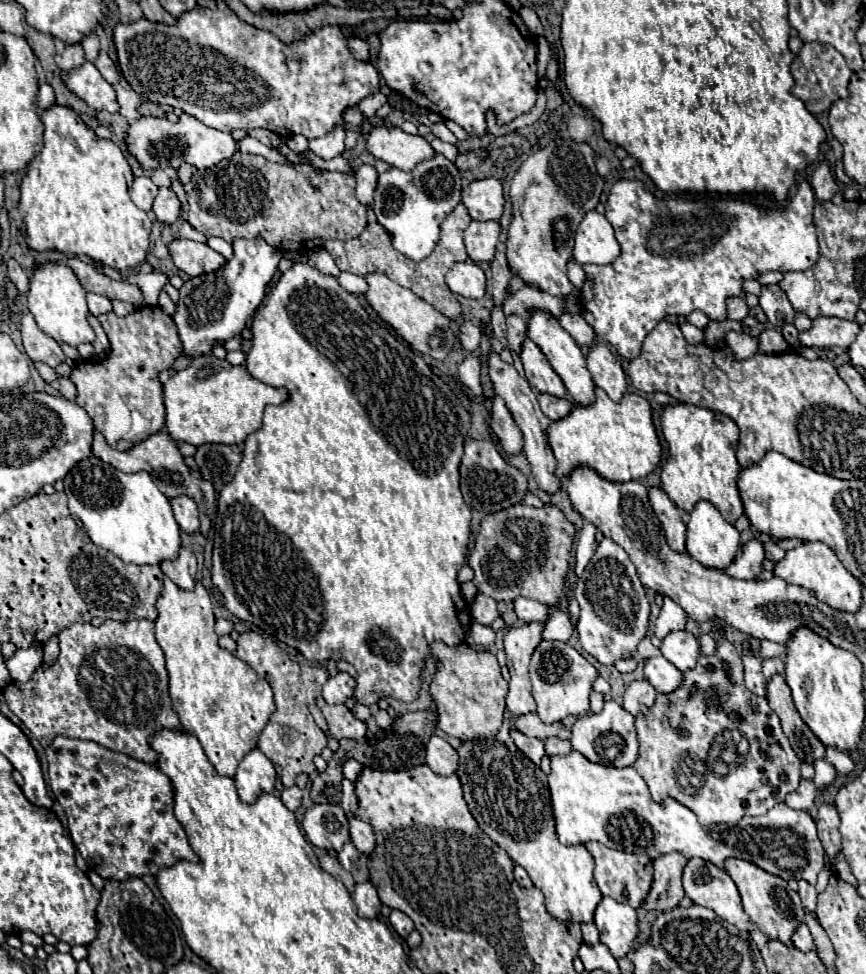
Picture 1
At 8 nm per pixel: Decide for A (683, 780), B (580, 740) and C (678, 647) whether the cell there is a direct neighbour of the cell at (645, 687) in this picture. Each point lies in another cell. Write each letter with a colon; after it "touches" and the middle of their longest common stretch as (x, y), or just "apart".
A: touches (650, 707)
B: touches (628, 711)
C: apart

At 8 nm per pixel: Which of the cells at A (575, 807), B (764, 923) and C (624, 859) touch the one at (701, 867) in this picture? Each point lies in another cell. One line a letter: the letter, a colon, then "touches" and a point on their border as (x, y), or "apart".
A: touches (707, 860)
B: touches (740, 898)
C: apart

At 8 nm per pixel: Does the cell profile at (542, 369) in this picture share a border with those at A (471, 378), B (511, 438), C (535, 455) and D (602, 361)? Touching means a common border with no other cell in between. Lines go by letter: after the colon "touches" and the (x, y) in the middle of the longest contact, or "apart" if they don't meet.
A: apart
B: apart
C: touches (530, 385)
D: apart

